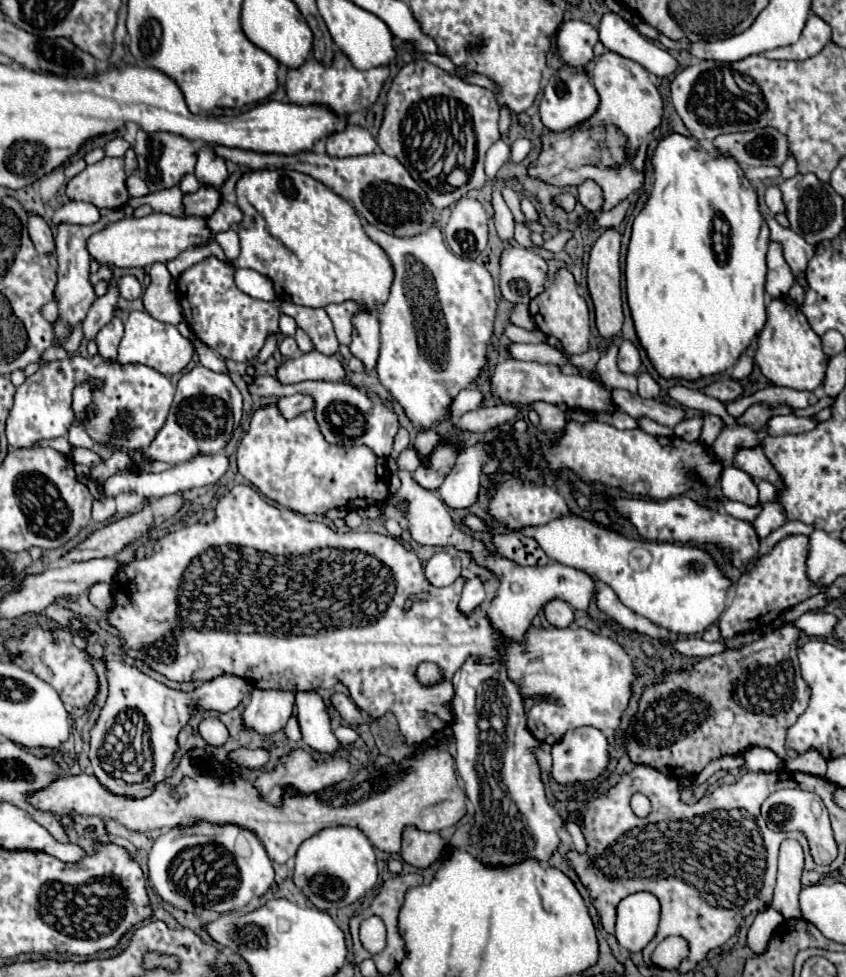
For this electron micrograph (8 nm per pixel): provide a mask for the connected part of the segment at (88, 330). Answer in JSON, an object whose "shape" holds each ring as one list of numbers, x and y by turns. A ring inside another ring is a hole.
{"shape":[[110,285,108,295,98,297,98,299,94,301,94,305,92,305,90,311,88,311,88,317,86,317,84,323,82,323,84,339,86,339,86,341,96,339,96,333,98,333,104,325,108,325,108,321,112,321,112,317,114,317,114,305,116,305,118,297,120,297,120,295,118,295,116,285]]}

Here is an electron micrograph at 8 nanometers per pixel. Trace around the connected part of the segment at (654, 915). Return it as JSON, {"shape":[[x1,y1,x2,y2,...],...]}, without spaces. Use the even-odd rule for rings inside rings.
{"shape":[[634,893,620,901,616,939,630,953,640,953,656,935,660,903,652,893]]}

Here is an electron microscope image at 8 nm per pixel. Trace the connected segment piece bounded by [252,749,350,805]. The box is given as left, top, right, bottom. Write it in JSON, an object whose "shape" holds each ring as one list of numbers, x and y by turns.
{"shape":[[296,749,290,755,282,757,282,763,276,765,272,771,262,773,252,785,256,785,256,789,260,789,260,797,264,797,264,801,268,801,270,805,280,805,280,801,284,801,284,789,292,787,296,789,296,793,300,795,308,795,308,793,318,793,320,789,328,789,340,781,346,779,346,775,350,775,350,763,342,757,330,759,330,761,314,761,310,757,310,753]]}

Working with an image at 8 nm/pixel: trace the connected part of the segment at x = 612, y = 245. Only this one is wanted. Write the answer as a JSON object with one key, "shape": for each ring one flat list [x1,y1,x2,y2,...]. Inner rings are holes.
{"shape":[[606,229,600,239,594,243,590,251,590,261,588,261,588,289,594,301,594,311,596,311,596,327,602,337,612,337,620,333,622,329,622,299,621,299,621,278,620,269,620,249,622,235,616,229]]}

